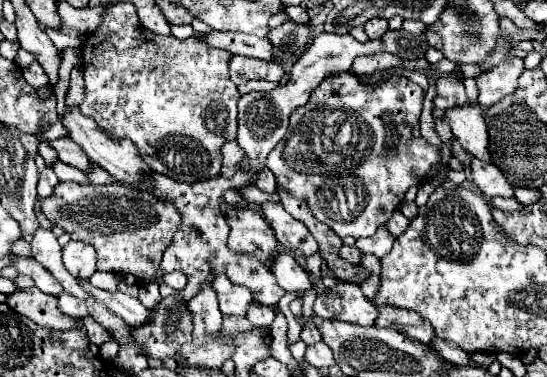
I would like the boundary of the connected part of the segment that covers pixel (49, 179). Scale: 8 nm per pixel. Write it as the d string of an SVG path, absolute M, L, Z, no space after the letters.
M44 168L44 172L40 174L40 182L38 182L38 196L46 198L48 194L52 194L56 184L58 184L58 178L54 176L54 172L50 168Z

